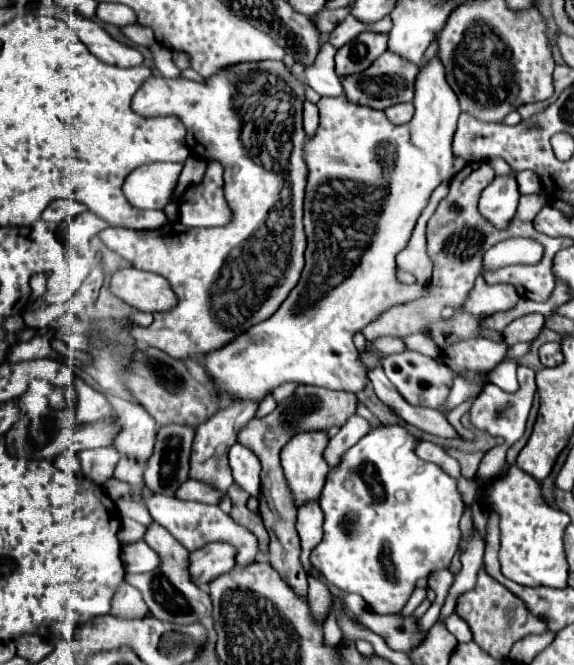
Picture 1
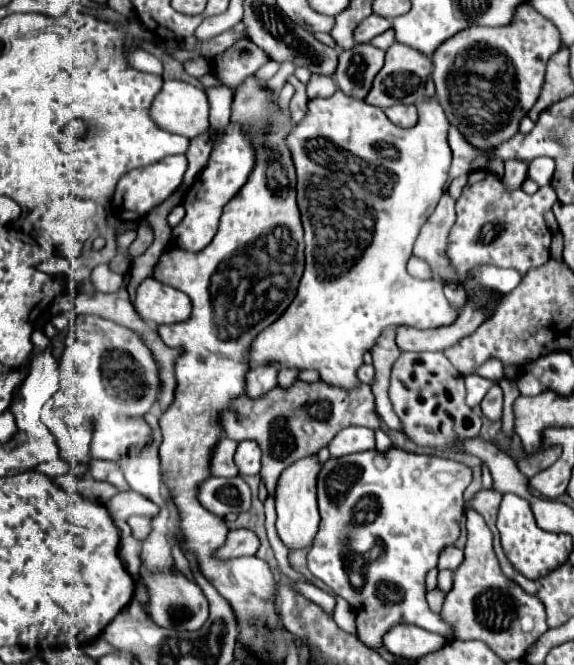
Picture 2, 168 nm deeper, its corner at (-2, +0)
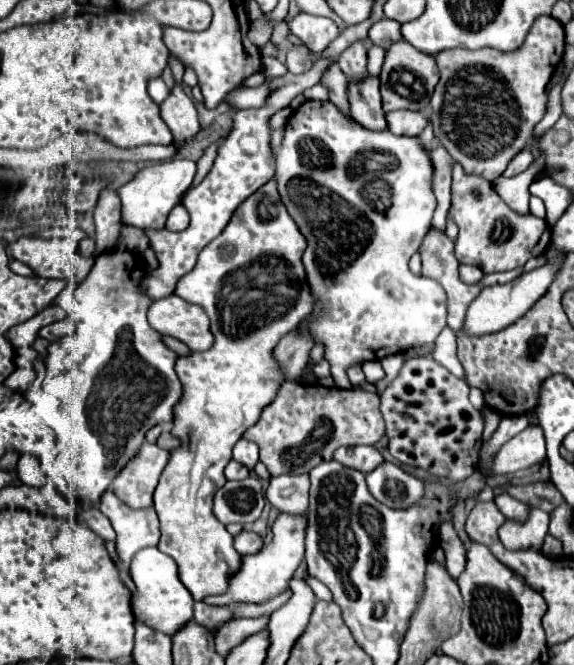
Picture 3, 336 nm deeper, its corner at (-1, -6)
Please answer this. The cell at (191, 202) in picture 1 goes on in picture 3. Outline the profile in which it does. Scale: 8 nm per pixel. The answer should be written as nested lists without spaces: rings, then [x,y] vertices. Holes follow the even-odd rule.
[[[322,58],[322,60],[314,62],[312,68],[304,74],[288,72],[288,74],[276,78],[272,82],[274,92],[270,94],[268,106],[258,108],[258,110],[238,110],[238,114],[234,118],[234,128],[226,136],[226,140],[220,144],[218,156],[216,156],[210,172],[198,186],[190,188],[190,192],[186,192],[186,196],[182,198],[182,204],[190,212],[190,226],[181,232],[171,232],[166,228],[145,230],[150,238],[150,246],[154,248],[156,258],[160,262],[160,266],[154,272],[150,272],[144,282],[144,288],[146,288],[146,292],[150,292],[150,296],[154,296],[154,298],[170,296],[176,288],[176,280],[194,268],[196,258],[202,252],[202,248],[208,242],[212,242],[226,228],[226,224],[230,222],[230,218],[232,218],[234,210],[240,206],[240,202],[244,202],[248,196],[252,196],[268,180],[272,180],[274,170],[276,170],[276,158],[270,148],[268,118],[274,112],[290,106],[292,98],[302,94],[306,88],[312,88],[314,84],[318,84],[322,80],[322,72],[326,72],[326,68],[330,68],[332,62],[336,62],[336,58]]]

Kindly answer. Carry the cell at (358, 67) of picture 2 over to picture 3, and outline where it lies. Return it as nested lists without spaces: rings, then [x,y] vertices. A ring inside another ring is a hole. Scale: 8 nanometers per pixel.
[[[368,76],[364,82],[350,82],[348,96],[350,96],[350,114],[358,124],[370,130],[388,130],[382,110],[378,78]]]

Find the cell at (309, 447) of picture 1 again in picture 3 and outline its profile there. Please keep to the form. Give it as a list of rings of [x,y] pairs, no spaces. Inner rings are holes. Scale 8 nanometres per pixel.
[[[280,514],[274,522],[274,538],[268,546],[264,546],[258,554],[242,556],[238,572],[232,574],[228,592],[222,596],[208,596],[204,602],[214,606],[228,606],[228,604],[264,604],[278,594],[288,590],[288,584],[304,560],[304,530],[306,530],[306,516],[290,516]]]

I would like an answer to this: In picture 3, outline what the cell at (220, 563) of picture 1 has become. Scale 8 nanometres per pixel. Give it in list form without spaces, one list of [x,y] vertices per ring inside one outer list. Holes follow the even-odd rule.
[[[242,530],[236,538],[234,538],[234,548],[244,556],[244,554],[256,554],[262,550],[262,538],[256,532],[246,532]]]

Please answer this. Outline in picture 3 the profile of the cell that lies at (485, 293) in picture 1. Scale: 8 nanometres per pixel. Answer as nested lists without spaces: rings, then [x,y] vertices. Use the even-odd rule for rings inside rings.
[[[306,100],[286,122],[284,140],[276,152],[274,180],[288,214],[308,240],[308,250],[304,252],[302,262],[308,284],[316,296],[316,306],[312,316],[308,316],[304,322],[310,326],[316,342],[326,344],[324,356],[332,366],[332,378],[336,380],[338,388],[352,387],[347,376],[348,366],[366,362],[362,366],[366,382],[376,384],[376,380],[384,376],[384,368],[380,362],[368,360],[382,360],[390,354],[402,354],[402,350],[432,344],[438,334],[440,336],[434,342],[430,356],[454,376],[464,376],[462,364],[456,356],[456,336],[446,326],[444,288],[436,280],[414,276],[408,268],[410,256],[420,248],[426,232],[430,230],[430,220],[436,208],[430,188],[432,172],[430,156],[418,138],[366,130],[354,120],[346,118],[332,102]],[[314,182],[328,190],[314,190]]]

